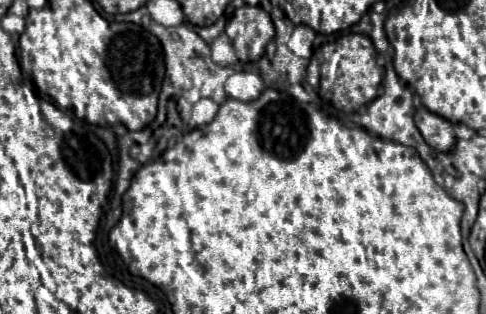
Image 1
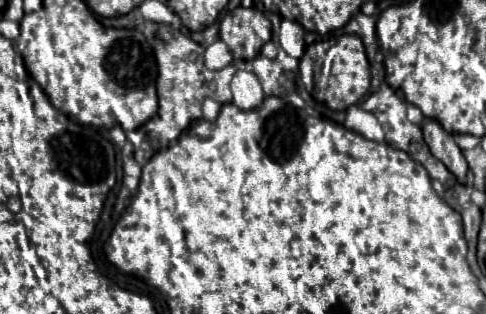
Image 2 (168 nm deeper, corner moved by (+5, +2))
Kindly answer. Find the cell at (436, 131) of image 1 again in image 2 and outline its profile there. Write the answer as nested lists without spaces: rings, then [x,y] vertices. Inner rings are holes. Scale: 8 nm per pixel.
[[[426,120],[422,124],[422,132],[424,132],[424,142],[428,144],[430,152],[456,176],[460,184],[466,184],[468,164],[462,150],[454,142],[454,136],[448,134],[436,120]]]

